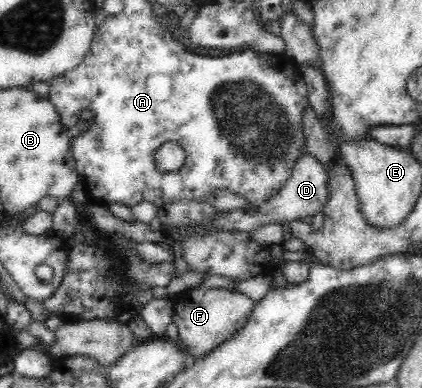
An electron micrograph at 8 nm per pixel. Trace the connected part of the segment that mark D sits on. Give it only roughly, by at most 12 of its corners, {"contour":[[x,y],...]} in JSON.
{"contour":[[303,153],[257,208],[231,209],[210,228],[308,221],[327,202],[327,169]]}

